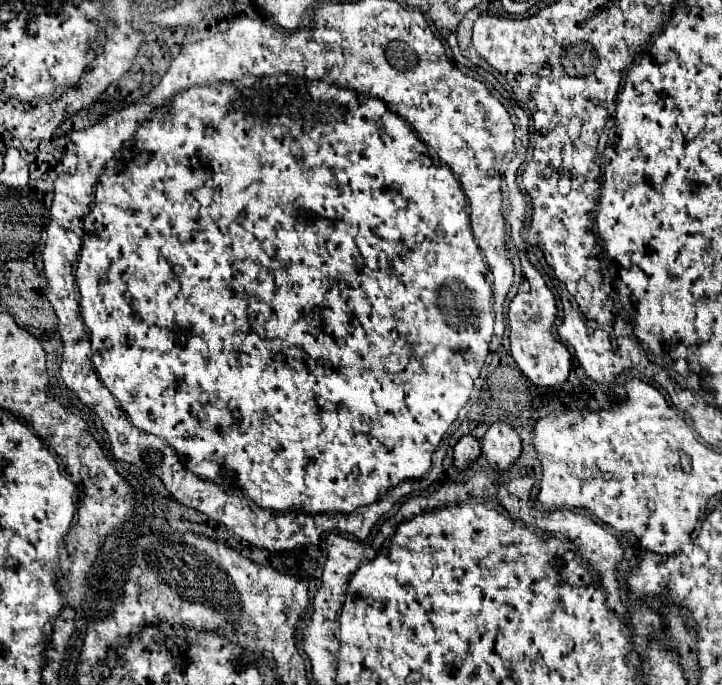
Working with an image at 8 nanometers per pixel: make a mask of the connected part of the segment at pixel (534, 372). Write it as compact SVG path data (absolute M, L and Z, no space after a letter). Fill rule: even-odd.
M510 192L510 224L512 224L512 234L514 234L514 244L520 252L520 260L522 260L522 286L518 288L518 294L514 296L514 300L510 302L508 308L508 330L510 330L510 352L516 360L516 364L520 366L520 370L536 384L536 386L556 386L560 382L564 382L568 378L570 372L570 352L566 350L564 344L560 344L556 340L556 336L552 334L552 326L556 322L558 310L556 310L556 300L554 294L550 292L550 288L546 286L544 278L540 276L540 272L528 262L526 258L526 244L520 236L520 228L522 228L522 220L526 214L526 200L520 192Z

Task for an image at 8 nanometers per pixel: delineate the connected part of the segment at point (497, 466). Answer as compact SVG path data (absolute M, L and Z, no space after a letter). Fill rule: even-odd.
M500 422L488 428L480 442L480 448L482 456L496 472L506 472L522 452L518 432L512 426Z

